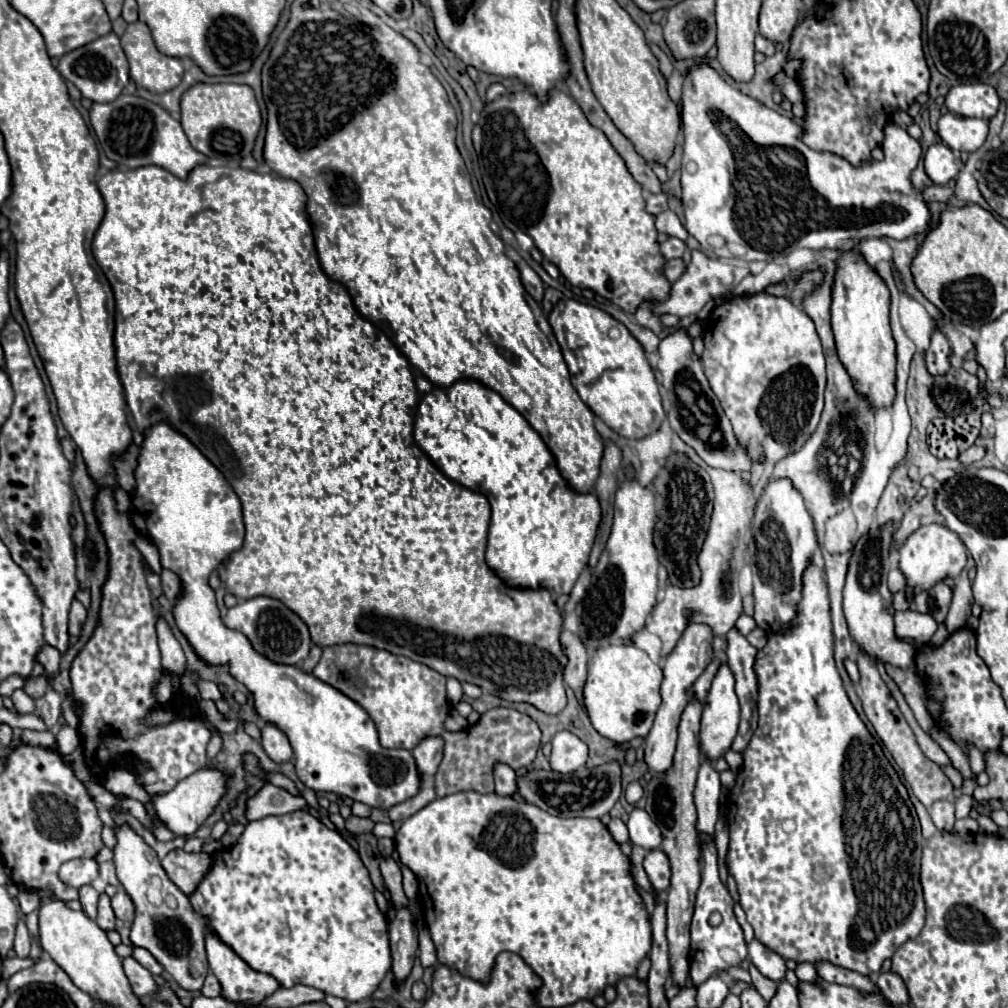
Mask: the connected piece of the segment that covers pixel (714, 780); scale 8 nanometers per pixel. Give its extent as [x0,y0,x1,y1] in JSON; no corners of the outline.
[694,761,720,845]

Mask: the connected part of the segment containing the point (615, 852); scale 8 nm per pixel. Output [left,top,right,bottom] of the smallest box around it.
[394,791,652,1007]

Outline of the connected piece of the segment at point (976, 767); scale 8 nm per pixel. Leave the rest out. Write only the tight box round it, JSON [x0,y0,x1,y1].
[968,747,986,775]

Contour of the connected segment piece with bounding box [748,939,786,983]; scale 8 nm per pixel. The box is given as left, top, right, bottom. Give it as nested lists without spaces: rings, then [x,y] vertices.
[[[754,939],[754,941],[748,945],[748,955],[750,955],[754,967],[756,967],[764,977],[772,979],[774,983],[784,981],[784,977],[786,977],[786,963],[784,963],[784,959],[782,959],[778,953],[770,951],[770,949],[764,947],[760,941]]]

